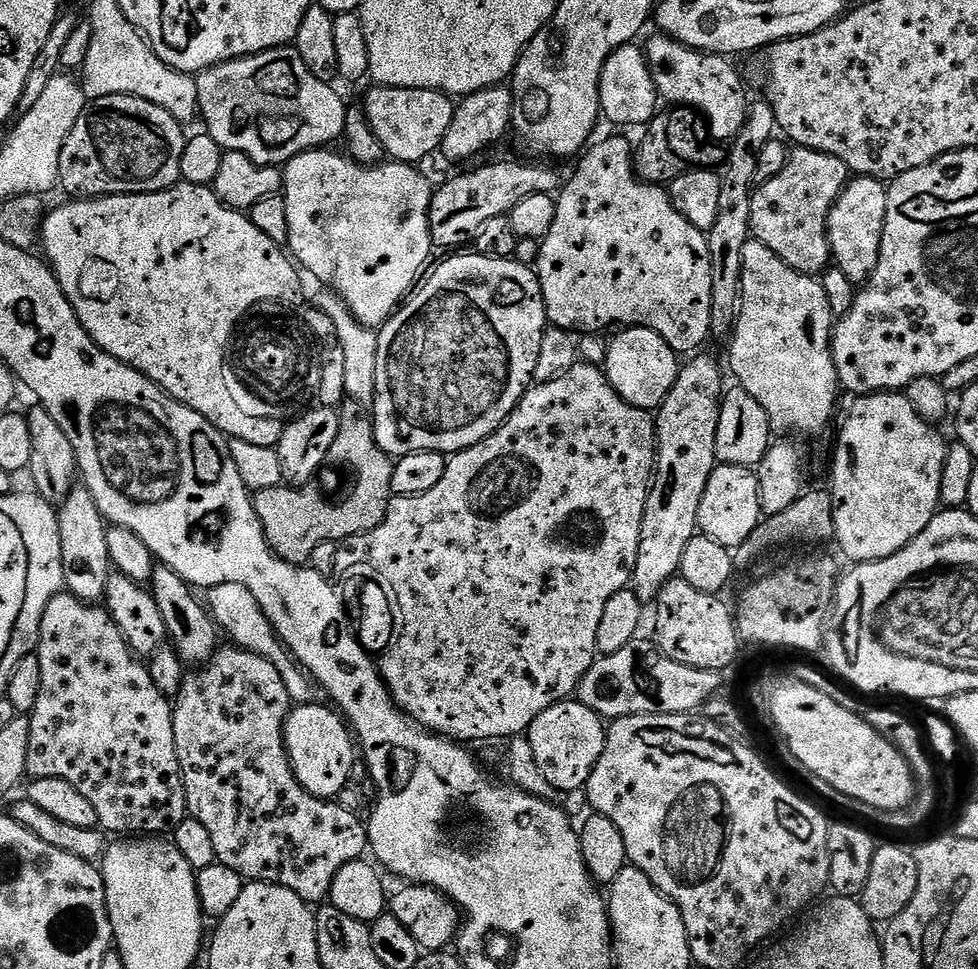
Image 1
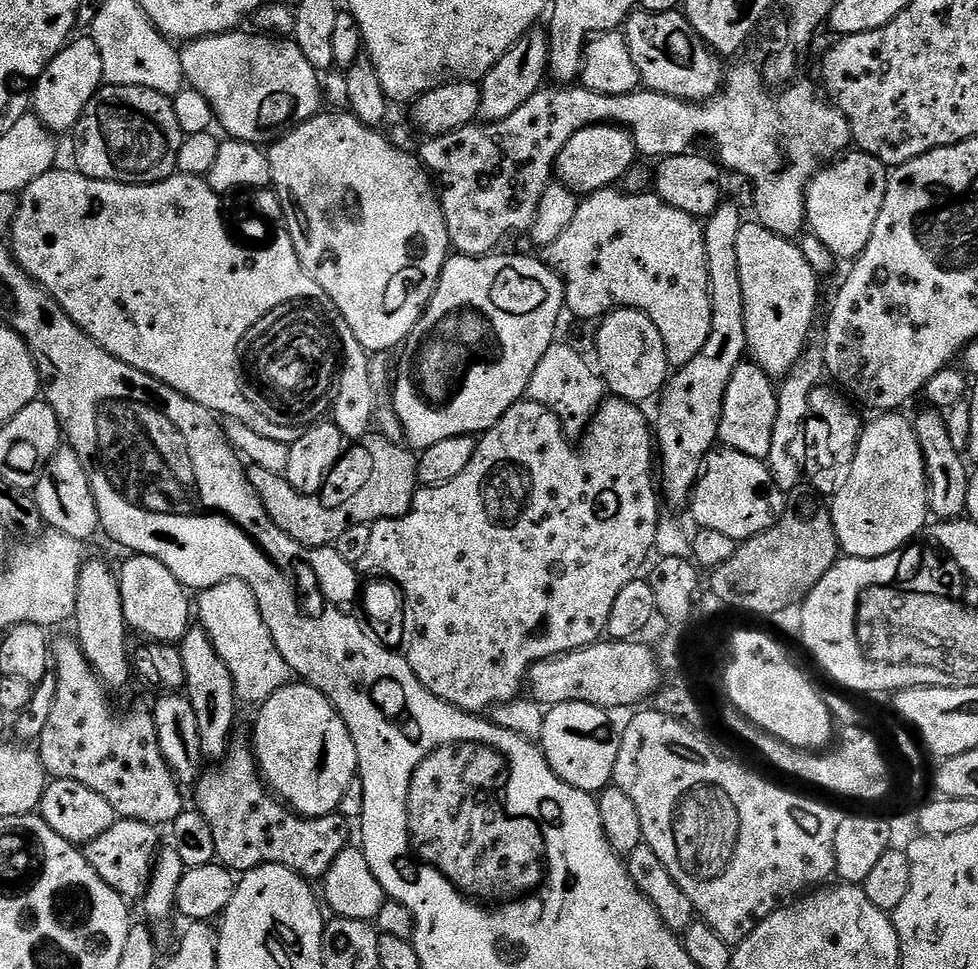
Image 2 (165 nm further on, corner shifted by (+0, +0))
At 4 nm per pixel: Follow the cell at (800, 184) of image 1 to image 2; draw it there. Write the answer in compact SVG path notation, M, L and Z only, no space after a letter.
M740 64L733 72L729 71L720 91L711 100L699 102L679 100L651 90L598 94L598 90L583 86L548 87L542 86L533 96L526 98L526 102L522 102L522 106L518 106L518 110L514 110L514 114L508 118L493 124L473 122L464 128L423 141L425 144L418 151L418 156L438 185L440 208L448 227L448 243L459 255L486 256L495 253L499 249L496 247L507 236L515 232L527 233L536 217L538 202L553 179L556 159L562 146L566 146L566 142L570 142L578 130L595 124L619 124L628 129L641 157L683 156L691 149L688 147L695 142L696 136L734 135L736 108L752 108L748 129L736 136L732 164L746 179L752 180L755 219L766 226L766 230L774 230L774 234L789 238L796 238L800 231L805 231L804 196L808 193L809 180L813 180L825 162L837 159L841 153L853 147L848 120L836 109L835 104L822 98L821 89L817 85L816 89L810 81L800 78L779 90L770 90L761 69L752 64Z

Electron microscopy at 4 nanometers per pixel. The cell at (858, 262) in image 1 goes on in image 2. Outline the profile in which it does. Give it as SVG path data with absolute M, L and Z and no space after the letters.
M848 150L839 158L825 163L808 182L808 193L804 196L806 224L812 232L833 252L841 256L845 262L851 262L866 250L870 238L874 234L874 222L878 222L878 214L882 214L882 202L886 202L886 190L890 172L878 158L859 150Z

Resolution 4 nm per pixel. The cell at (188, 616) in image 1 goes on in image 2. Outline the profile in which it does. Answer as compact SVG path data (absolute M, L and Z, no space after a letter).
M189 627L185 636L178 641L178 647L182 666L186 670L183 691L190 706L194 706L194 714L198 717L201 757L210 762L218 762L228 753L228 745L234 736L232 727L236 724L238 701L232 675L230 670L226 670L226 662L218 658L218 650L214 650L204 628Z

